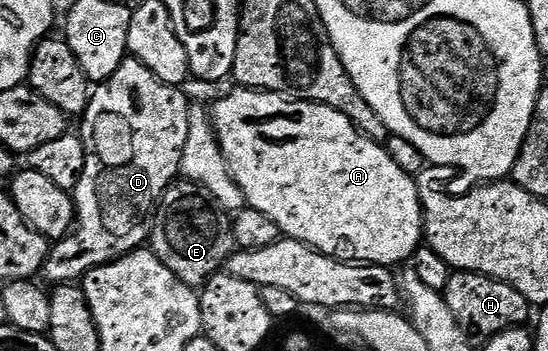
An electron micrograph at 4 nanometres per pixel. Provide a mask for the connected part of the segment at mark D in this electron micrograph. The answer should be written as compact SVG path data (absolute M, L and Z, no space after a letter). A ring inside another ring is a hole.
M128 56L108 81L100 81L94 86L91 102L81 115L81 136L87 154L85 171L73 191L77 228L73 235L50 246L41 270L44 282L51 281L52 286L78 282L90 269L115 261L126 253L134 253L150 242L156 206L162 201L164 191L180 176L185 143L189 139L193 106L183 92L180 86L157 79L145 63L133 56Z

